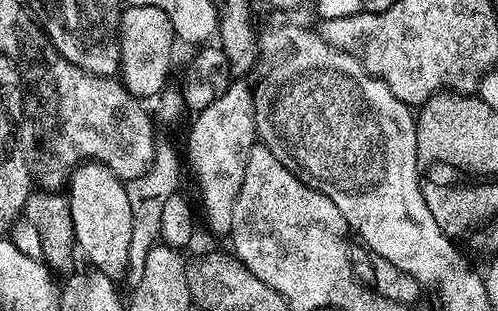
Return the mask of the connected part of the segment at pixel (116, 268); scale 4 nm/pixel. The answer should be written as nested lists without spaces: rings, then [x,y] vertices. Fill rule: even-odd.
[[[92,159],[75,166],[69,178],[69,200],[73,227],[75,228],[75,244],[78,252],[83,253],[92,261],[94,268],[112,279],[124,276],[127,260],[129,259],[129,243],[133,239],[133,211],[129,207],[129,195],[124,181],[114,173],[108,165]]]

